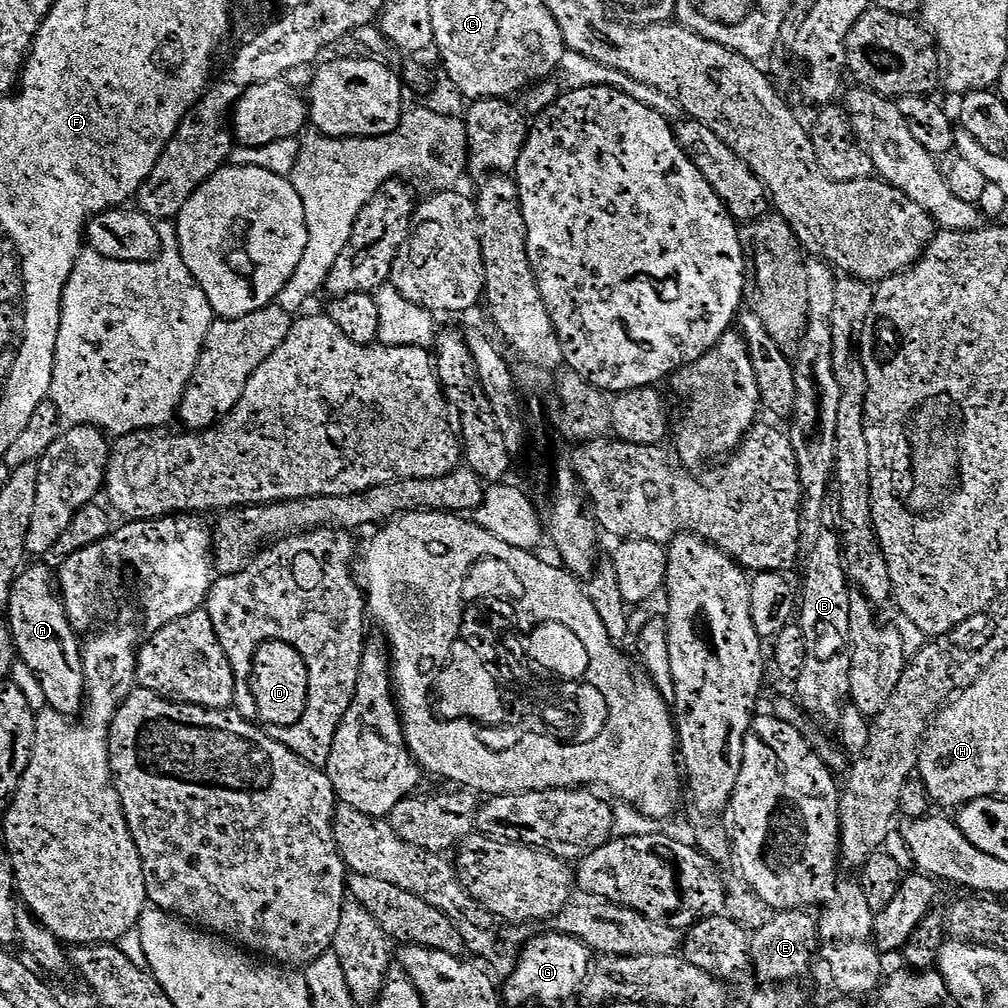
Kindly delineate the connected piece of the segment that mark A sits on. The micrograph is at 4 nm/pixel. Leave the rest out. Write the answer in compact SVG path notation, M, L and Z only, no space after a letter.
M44 562L30 564L17 575L12 584L6 623L12 631L19 663L24 663L40 683L40 692L45 700L43 703L58 714L76 718L81 715L86 703L82 644L76 629L68 621L68 612L64 609L64 601L60 599L53 569L51 572Z

